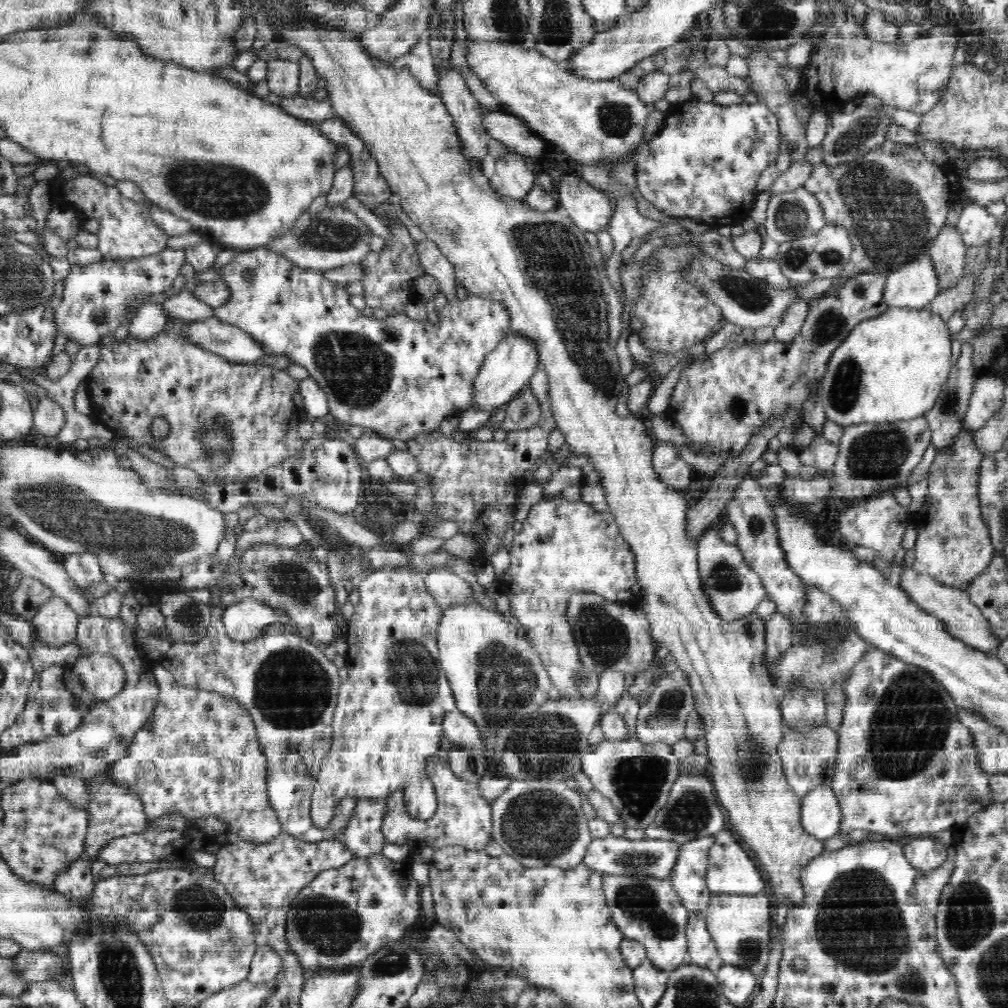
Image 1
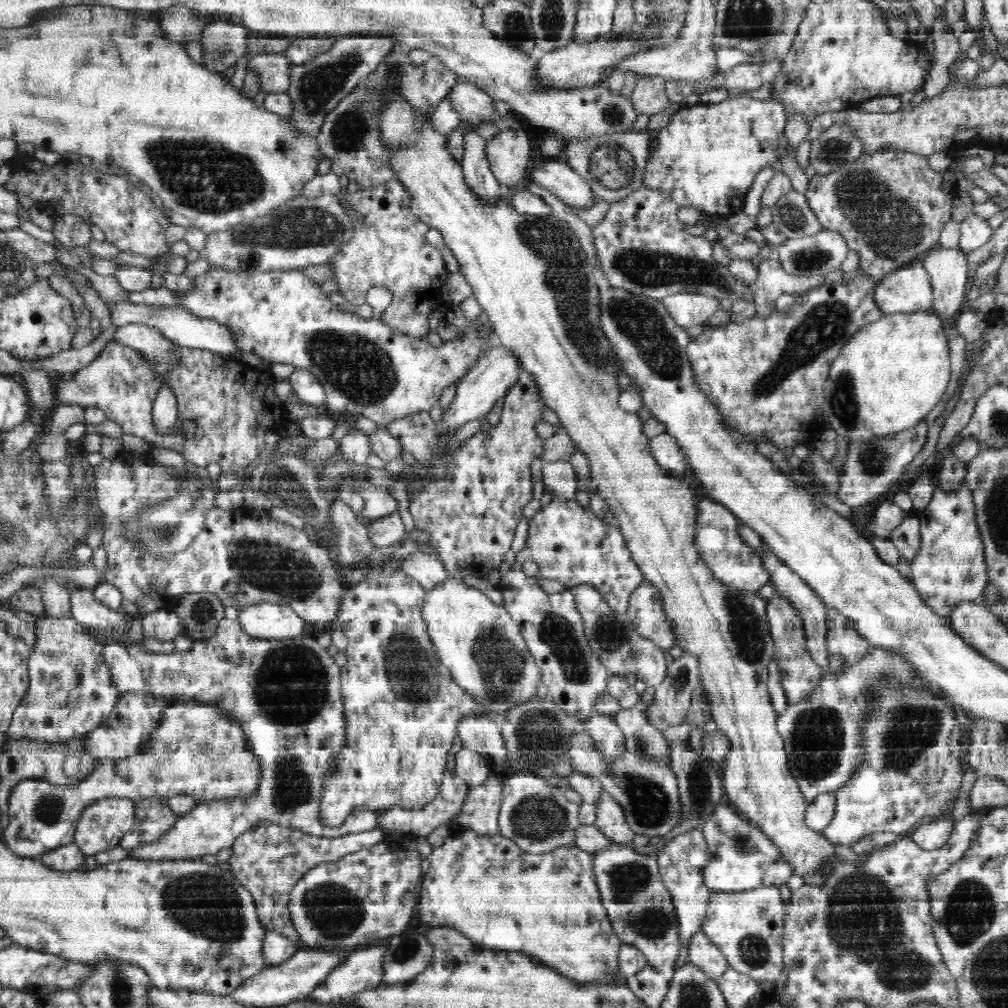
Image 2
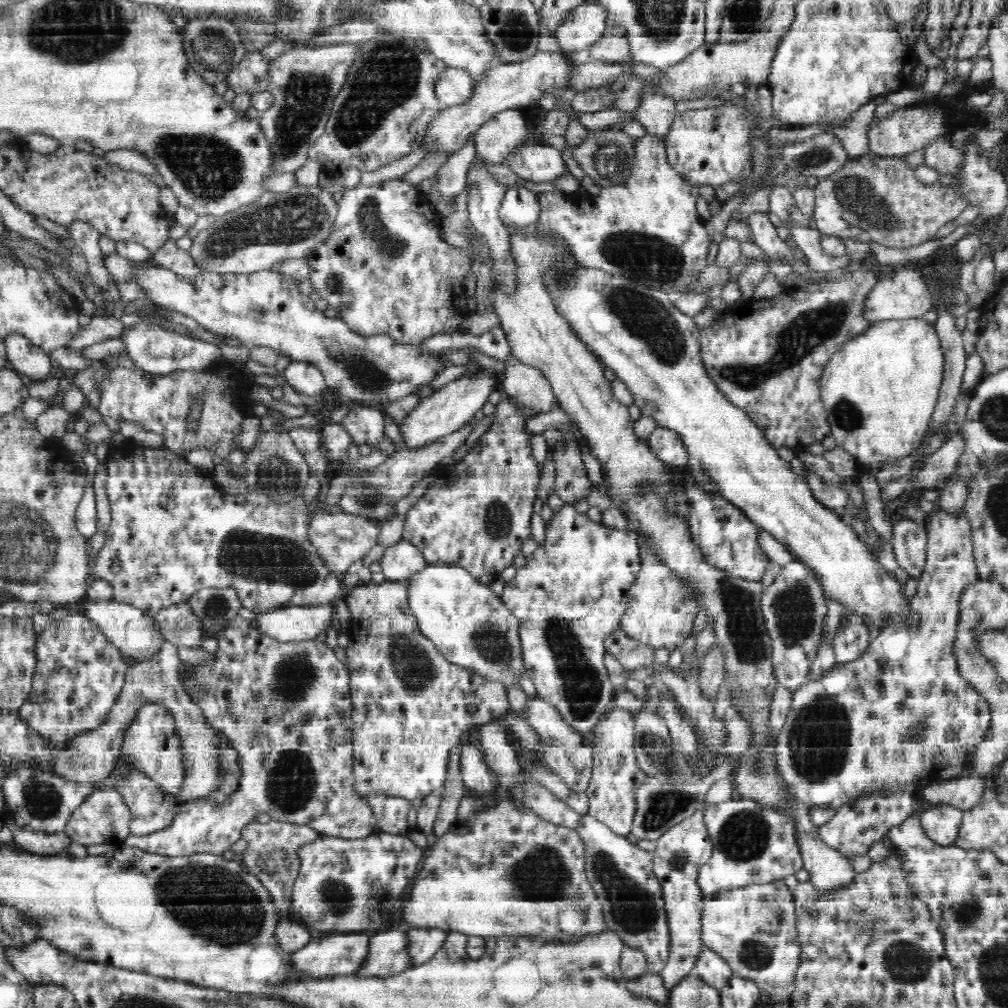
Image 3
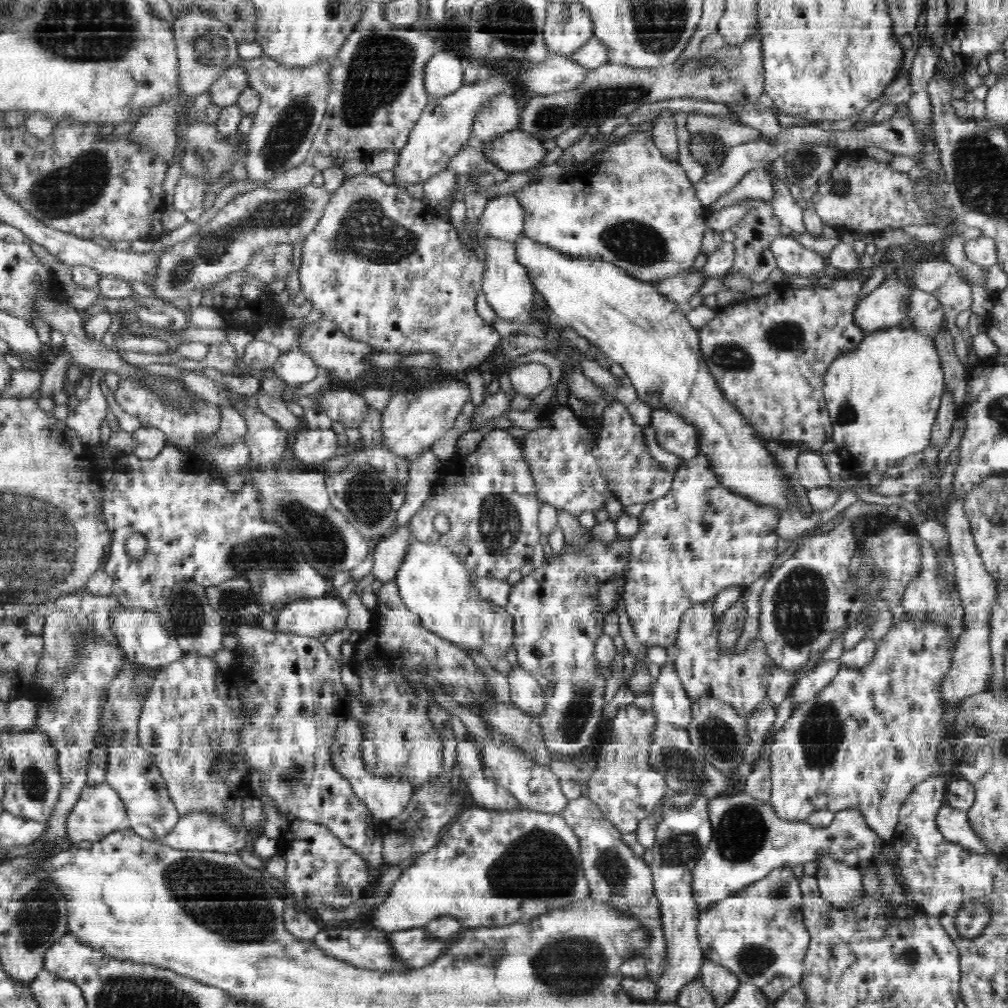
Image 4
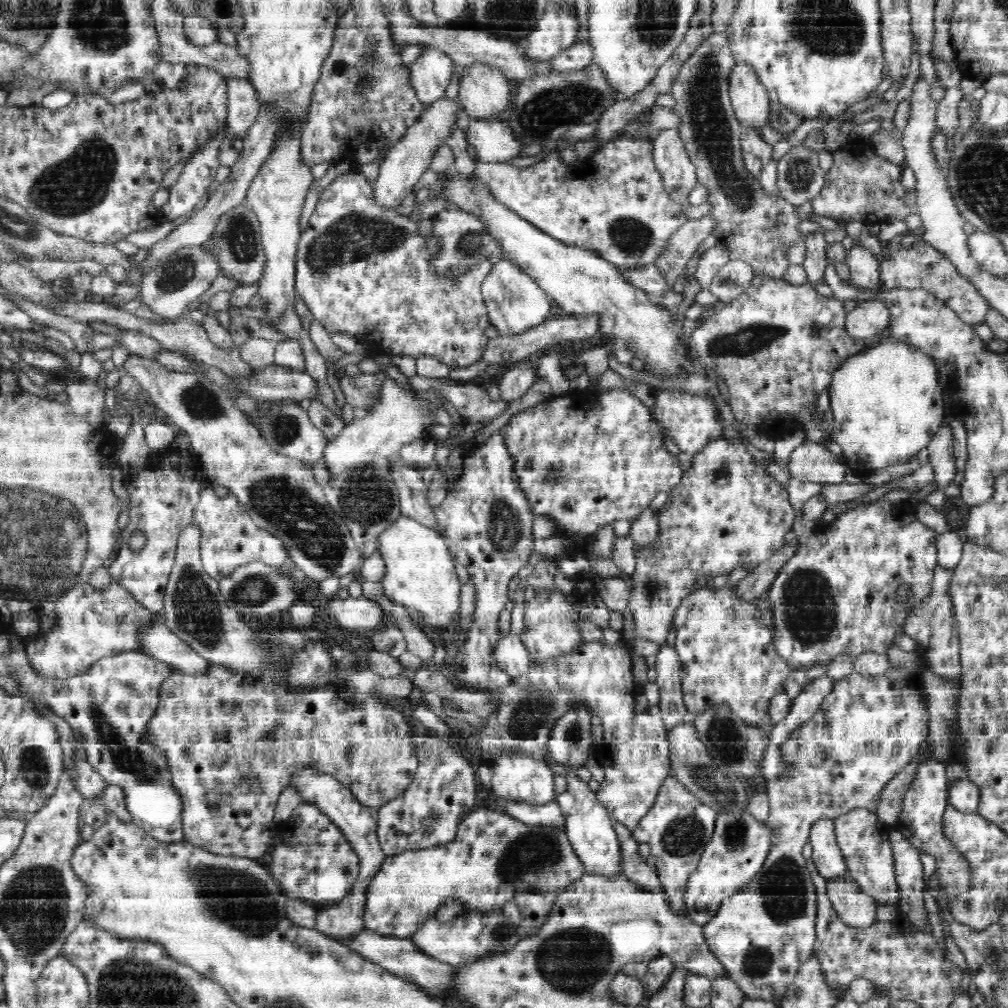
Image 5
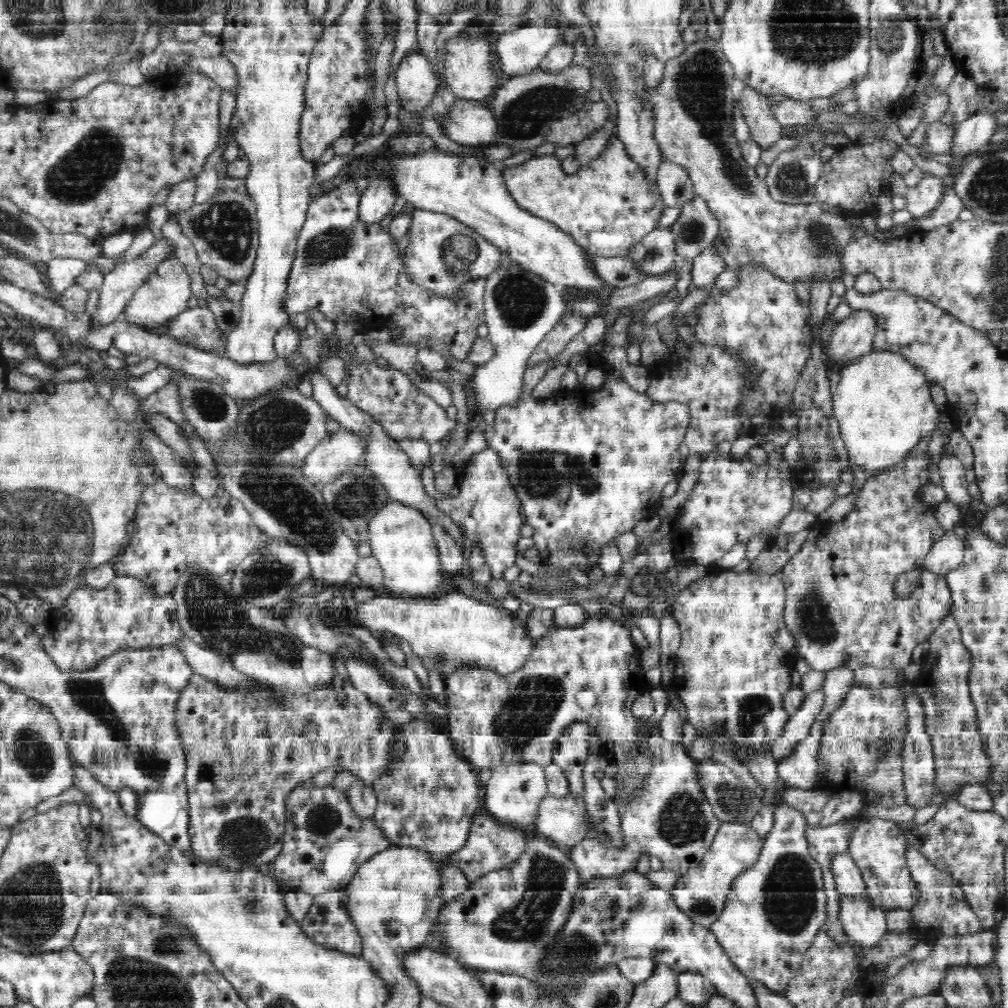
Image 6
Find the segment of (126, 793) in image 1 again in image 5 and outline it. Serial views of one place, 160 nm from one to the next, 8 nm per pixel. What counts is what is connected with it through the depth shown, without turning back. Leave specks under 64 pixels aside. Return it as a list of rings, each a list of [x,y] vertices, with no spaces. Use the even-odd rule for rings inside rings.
[[[108,785],[98,796],[84,798],[79,819],[82,825],[88,824],[96,830],[105,823],[108,813],[115,814],[119,820],[131,820],[125,805],[125,792],[121,786]]]

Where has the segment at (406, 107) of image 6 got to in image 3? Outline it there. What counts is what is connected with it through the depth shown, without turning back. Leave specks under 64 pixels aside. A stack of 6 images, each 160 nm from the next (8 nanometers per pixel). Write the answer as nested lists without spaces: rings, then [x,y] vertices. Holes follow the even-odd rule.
[[[446,66],[435,86],[435,92],[442,107],[458,107],[473,96],[474,84],[476,82],[466,69]]]

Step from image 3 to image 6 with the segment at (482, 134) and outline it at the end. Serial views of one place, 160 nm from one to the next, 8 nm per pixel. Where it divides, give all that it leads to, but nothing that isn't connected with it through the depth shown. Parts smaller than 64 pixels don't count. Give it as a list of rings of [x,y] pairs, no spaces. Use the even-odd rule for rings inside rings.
[[[480,38],[472,42],[460,42],[460,40],[448,40],[448,56],[446,56],[446,81],[450,90],[458,99],[472,101],[488,101],[488,98],[496,91],[498,74],[494,68],[494,55],[490,52],[490,44]]]

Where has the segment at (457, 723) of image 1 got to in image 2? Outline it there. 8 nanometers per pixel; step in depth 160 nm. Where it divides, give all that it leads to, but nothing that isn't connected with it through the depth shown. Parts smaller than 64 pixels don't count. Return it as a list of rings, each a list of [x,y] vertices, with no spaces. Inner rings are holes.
[[[465,716],[459,720],[458,738],[464,749],[483,755],[490,763],[494,762],[500,770],[505,771],[507,749],[496,722],[490,717]]]

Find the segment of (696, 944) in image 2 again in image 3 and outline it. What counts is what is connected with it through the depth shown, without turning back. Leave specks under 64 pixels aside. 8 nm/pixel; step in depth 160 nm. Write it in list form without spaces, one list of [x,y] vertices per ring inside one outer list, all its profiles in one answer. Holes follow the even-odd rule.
[[[704,946],[690,975],[700,977],[712,988],[720,990],[730,980],[733,970],[722,956]]]

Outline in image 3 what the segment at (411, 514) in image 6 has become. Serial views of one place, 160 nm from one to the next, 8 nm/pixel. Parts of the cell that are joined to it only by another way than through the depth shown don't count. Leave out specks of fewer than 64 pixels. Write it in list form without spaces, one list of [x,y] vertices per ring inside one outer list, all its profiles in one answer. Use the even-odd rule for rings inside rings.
[[[444,562],[425,565],[425,568],[420,573],[413,574],[413,578],[408,579],[408,582],[409,608],[414,613],[419,630],[448,661],[479,673],[486,680],[501,682],[506,687],[519,684],[522,676],[526,675],[519,638],[520,619],[513,615],[501,598],[495,596],[491,586],[481,584],[462,566]]]

